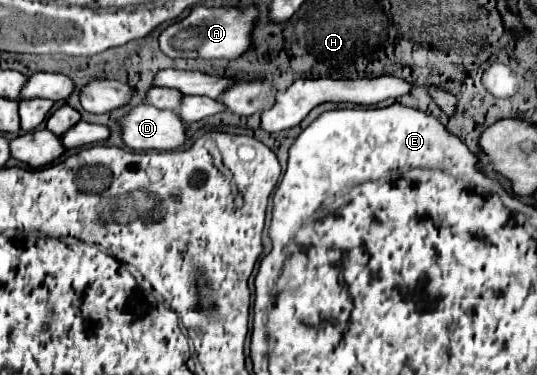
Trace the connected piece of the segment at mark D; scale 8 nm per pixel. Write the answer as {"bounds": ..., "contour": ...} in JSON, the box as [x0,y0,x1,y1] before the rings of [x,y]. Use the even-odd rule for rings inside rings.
{"bounds":[121,104,187,150],"contour":[[[143,104],[121,118],[123,140],[133,150],[175,150],[185,144],[187,130],[173,110]]]}

